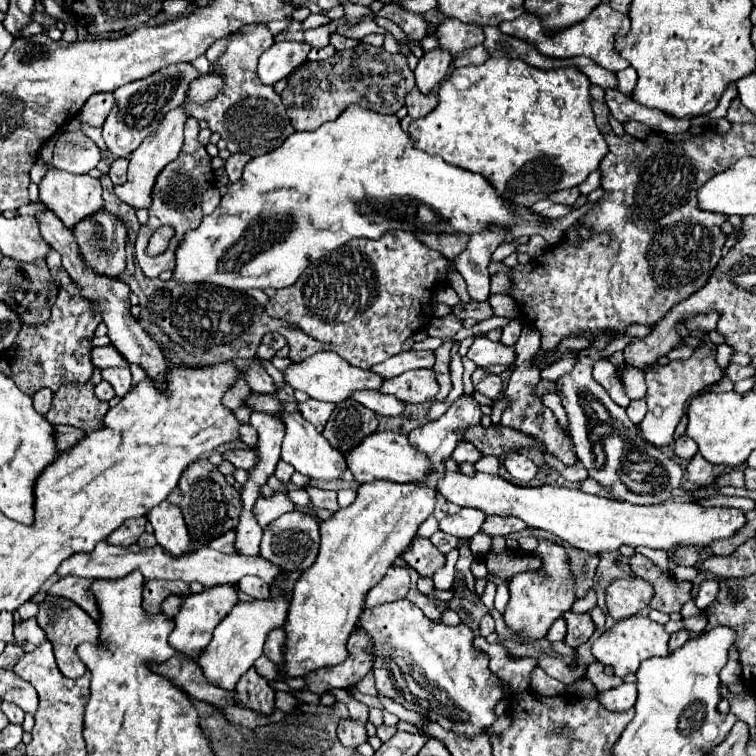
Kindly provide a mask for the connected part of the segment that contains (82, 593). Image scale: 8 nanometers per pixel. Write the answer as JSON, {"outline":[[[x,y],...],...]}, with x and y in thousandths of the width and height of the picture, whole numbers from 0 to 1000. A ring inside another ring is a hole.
{"outline":[[[83,763],[62,782],[62,787],[86,790],[86,792],[97,795],[99,800],[104,800],[107,806],[112,806],[126,821],[131,821],[131,808],[128,808],[126,795],[118,790],[118,776],[120,776],[120,769],[115,769],[115,766]]]}

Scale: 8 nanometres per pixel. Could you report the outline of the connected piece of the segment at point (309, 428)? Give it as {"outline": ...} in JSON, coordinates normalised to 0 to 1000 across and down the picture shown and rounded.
{"outline":[[[374,546],[377,557],[377,581],[372,594],[372,607],[385,612],[390,623],[406,628],[417,636],[446,636],[456,626],[456,607],[448,594],[438,591],[435,583],[409,560],[398,552],[398,546]]]}

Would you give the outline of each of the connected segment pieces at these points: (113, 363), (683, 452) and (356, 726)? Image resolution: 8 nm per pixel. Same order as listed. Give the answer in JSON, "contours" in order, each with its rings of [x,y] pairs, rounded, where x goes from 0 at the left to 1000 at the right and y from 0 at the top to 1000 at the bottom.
{"contours":[[[[123,459],[120,464],[120,480],[131,488],[142,488],[142,485],[165,485],[168,478],[163,478],[163,470],[149,459]]],[[[901,575],[893,581],[893,599],[903,607],[914,607],[922,599],[922,589],[909,575]]],[[[459,951],[459,954],[451,954],[448,962],[446,962],[446,975],[448,980],[456,985],[456,988],[464,988],[464,991],[472,991],[475,985],[485,983],[485,967],[483,967],[483,959],[480,956],[472,956],[467,951]]]]}

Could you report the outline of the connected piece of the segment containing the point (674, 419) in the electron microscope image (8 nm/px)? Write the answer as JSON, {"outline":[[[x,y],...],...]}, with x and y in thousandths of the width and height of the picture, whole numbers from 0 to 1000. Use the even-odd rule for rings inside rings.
{"outline":[[[922,459],[919,467],[909,475],[909,478],[885,478],[880,485],[874,483],[861,483],[853,491],[853,504],[856,504],[856,536],[858,544],[853,549],[853,554],[845,560],[848,575],[869,589],[869,591],[880,591],[890,586],[890,573],[893,565],[903,549],[903,541],[909,536],[911,528],[917,528],[930,512],[948,507],[954,501],[954,488],[946,480],[946,467],[938,459]]]}

